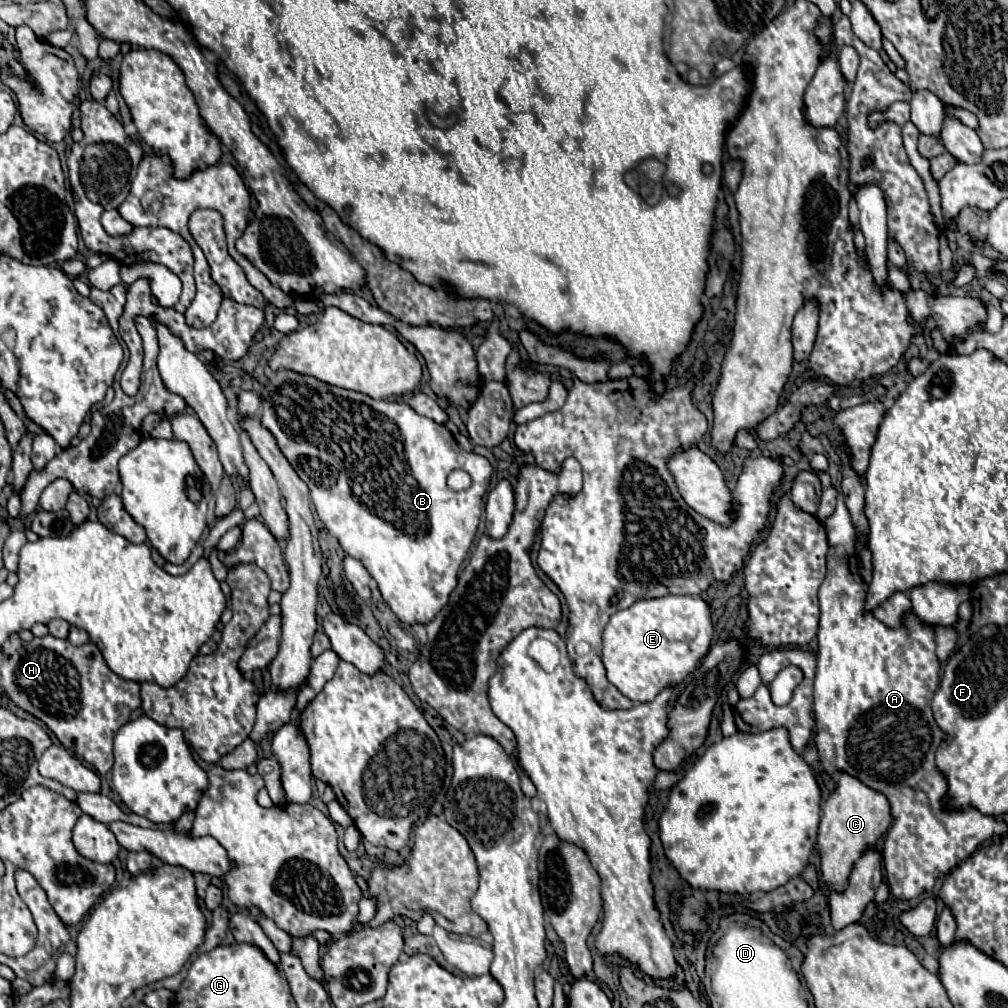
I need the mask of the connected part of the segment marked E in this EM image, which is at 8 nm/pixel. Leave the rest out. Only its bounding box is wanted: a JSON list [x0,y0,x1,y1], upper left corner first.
[602,596,714,702]

